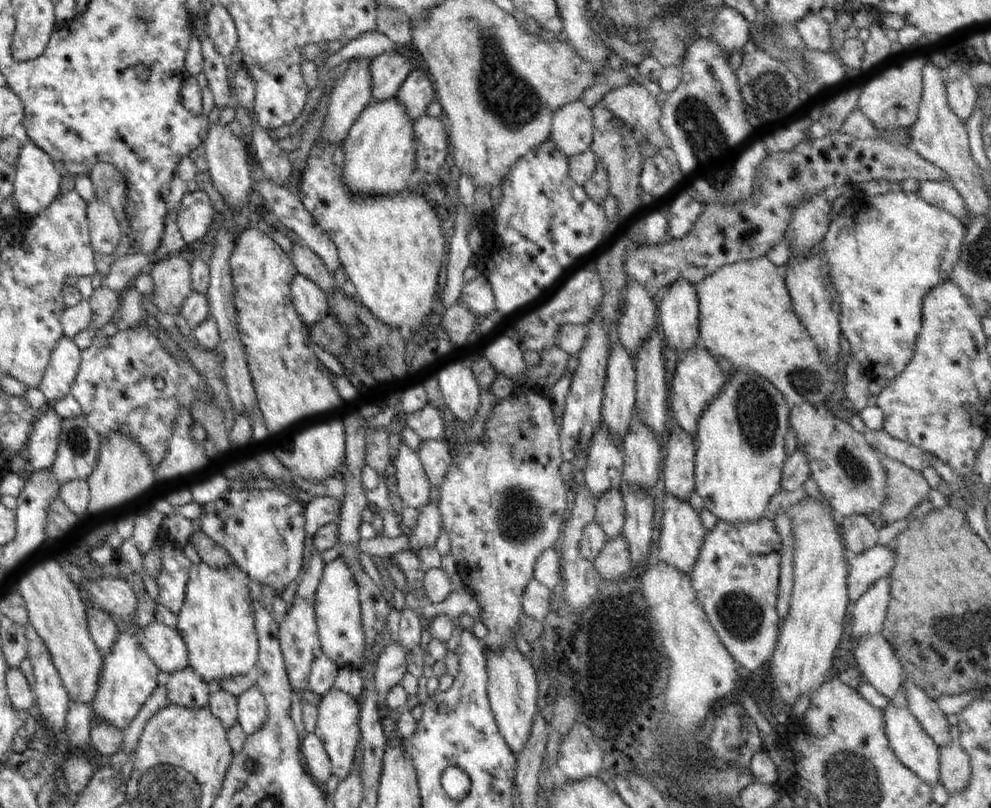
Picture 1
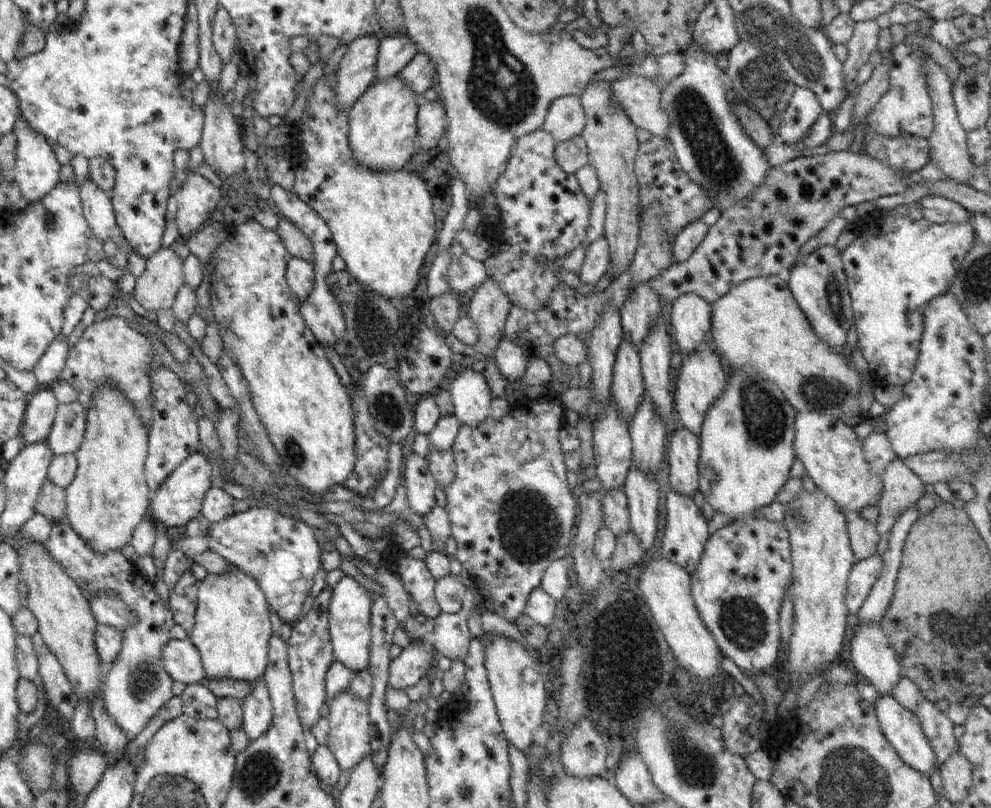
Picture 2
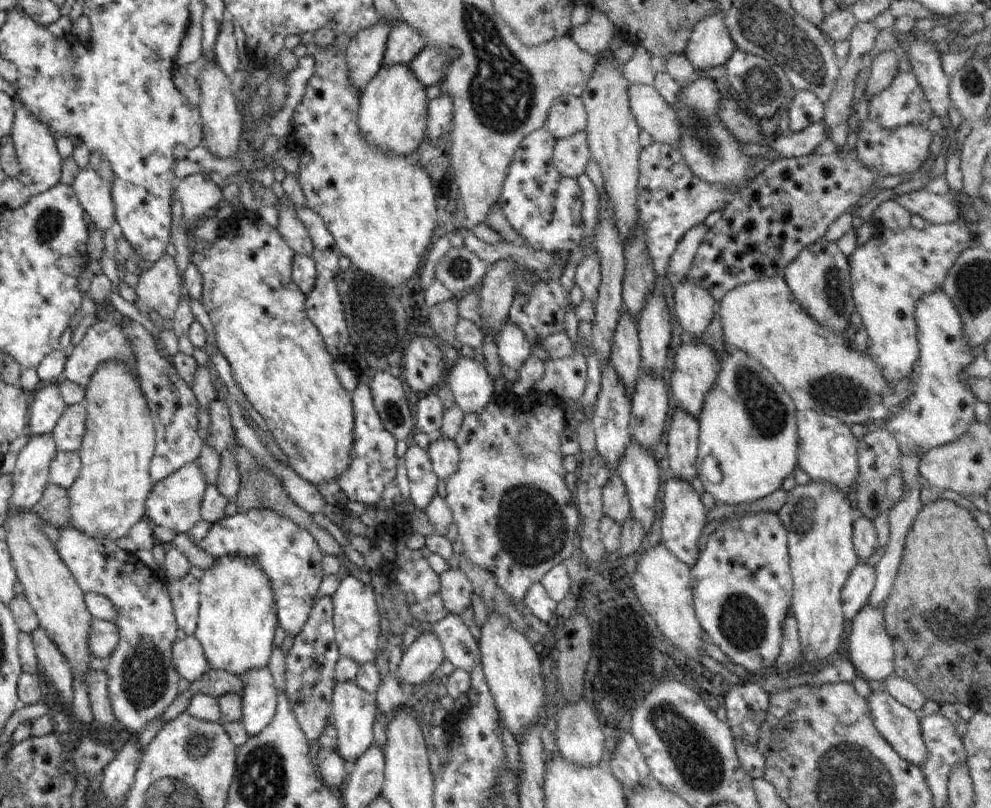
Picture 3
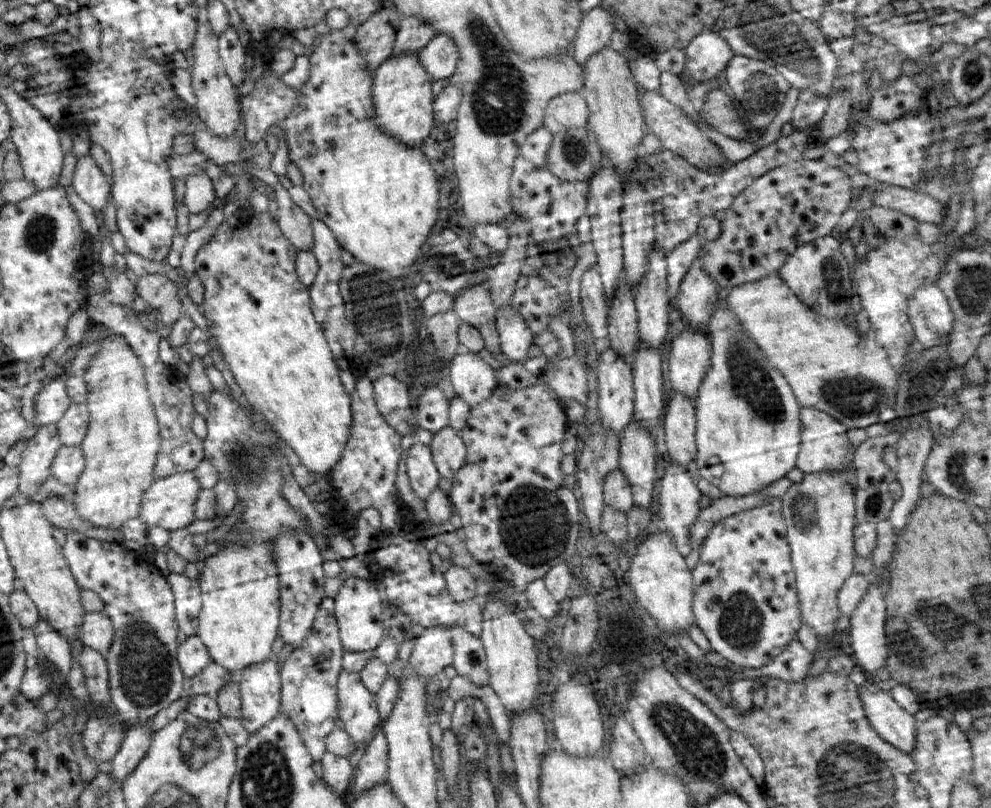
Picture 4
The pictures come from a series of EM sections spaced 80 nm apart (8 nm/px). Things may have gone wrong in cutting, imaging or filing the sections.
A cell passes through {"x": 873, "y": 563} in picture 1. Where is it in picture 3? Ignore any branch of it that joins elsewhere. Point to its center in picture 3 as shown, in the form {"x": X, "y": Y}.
{"x": 856, "y": 592}

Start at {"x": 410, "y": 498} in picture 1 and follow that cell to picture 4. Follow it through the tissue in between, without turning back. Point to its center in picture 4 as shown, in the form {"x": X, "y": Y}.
{"x": 425, "y": 479}

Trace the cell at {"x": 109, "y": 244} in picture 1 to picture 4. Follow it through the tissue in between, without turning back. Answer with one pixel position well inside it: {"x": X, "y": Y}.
{"x": 90, "y": 183}

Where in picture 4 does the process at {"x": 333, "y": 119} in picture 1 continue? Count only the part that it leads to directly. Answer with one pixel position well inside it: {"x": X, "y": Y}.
{"x": 376, "y": 39}

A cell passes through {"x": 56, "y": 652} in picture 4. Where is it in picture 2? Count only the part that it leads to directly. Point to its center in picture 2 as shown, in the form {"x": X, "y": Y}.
{"x": 63, "y": 697}

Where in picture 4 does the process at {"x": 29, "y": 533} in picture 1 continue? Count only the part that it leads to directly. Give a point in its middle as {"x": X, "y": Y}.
{"x": 36, "y": 466}

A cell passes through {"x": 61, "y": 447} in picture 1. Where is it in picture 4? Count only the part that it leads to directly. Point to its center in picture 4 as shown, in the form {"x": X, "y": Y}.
{"x": 73, "y": 426}

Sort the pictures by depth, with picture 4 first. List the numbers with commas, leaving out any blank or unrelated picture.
4, 3, 2, 1

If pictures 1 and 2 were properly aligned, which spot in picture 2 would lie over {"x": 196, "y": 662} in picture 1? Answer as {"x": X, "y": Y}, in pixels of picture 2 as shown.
{"x": 203, "y": 674}

